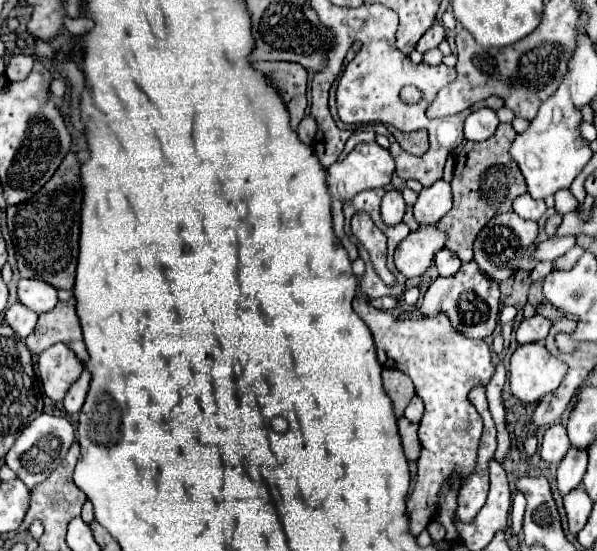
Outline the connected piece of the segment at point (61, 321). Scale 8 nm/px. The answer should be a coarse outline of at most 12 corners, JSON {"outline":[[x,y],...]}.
{"outline":[[74,298],[40,314],[26,338],[32,354],[56,342],[68,344],[82,362],[82,340]]}

